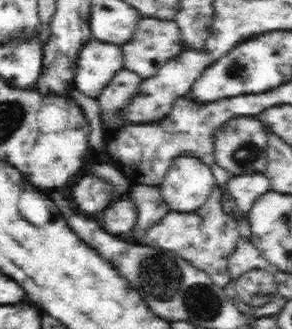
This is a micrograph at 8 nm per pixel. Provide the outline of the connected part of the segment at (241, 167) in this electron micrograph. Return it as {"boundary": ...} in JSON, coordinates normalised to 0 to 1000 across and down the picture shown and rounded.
{"boundary":[[[822,350],[771,374],[736,404],[740,492],[801,535],[860,526],[904,529],[914,508],[914,459],[932,401],[880,356]]]}

